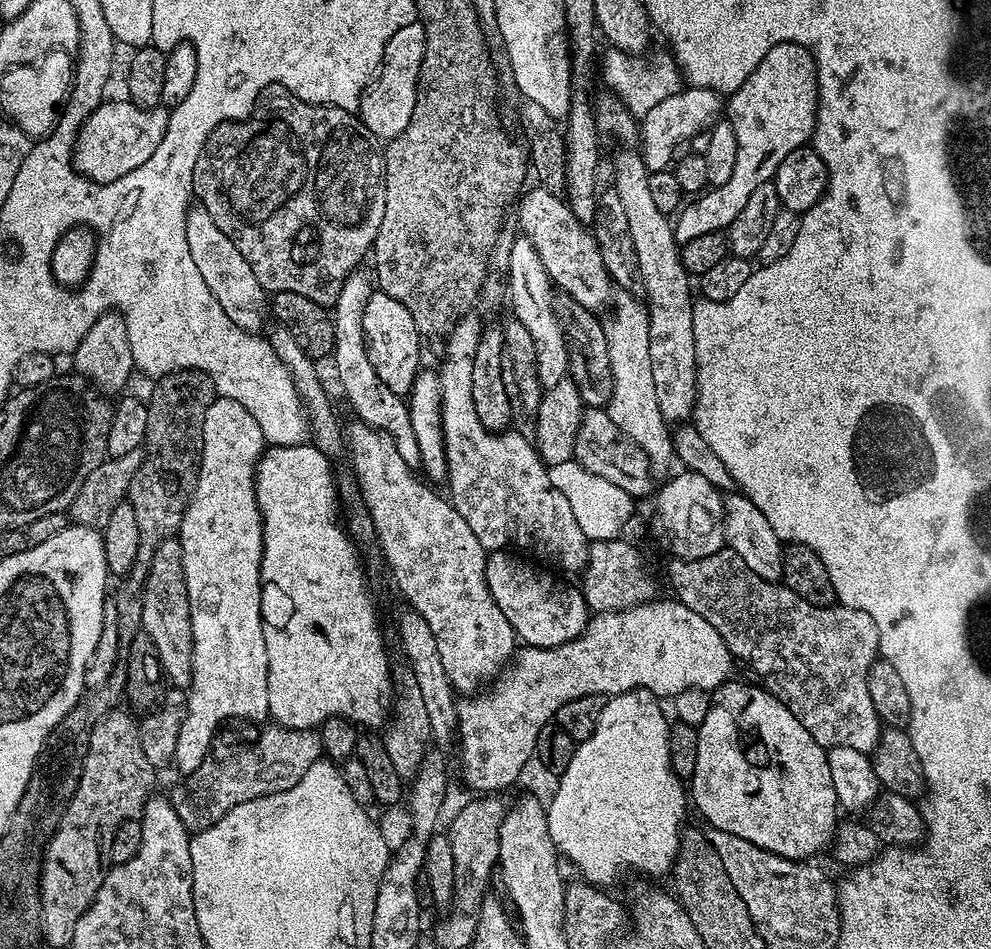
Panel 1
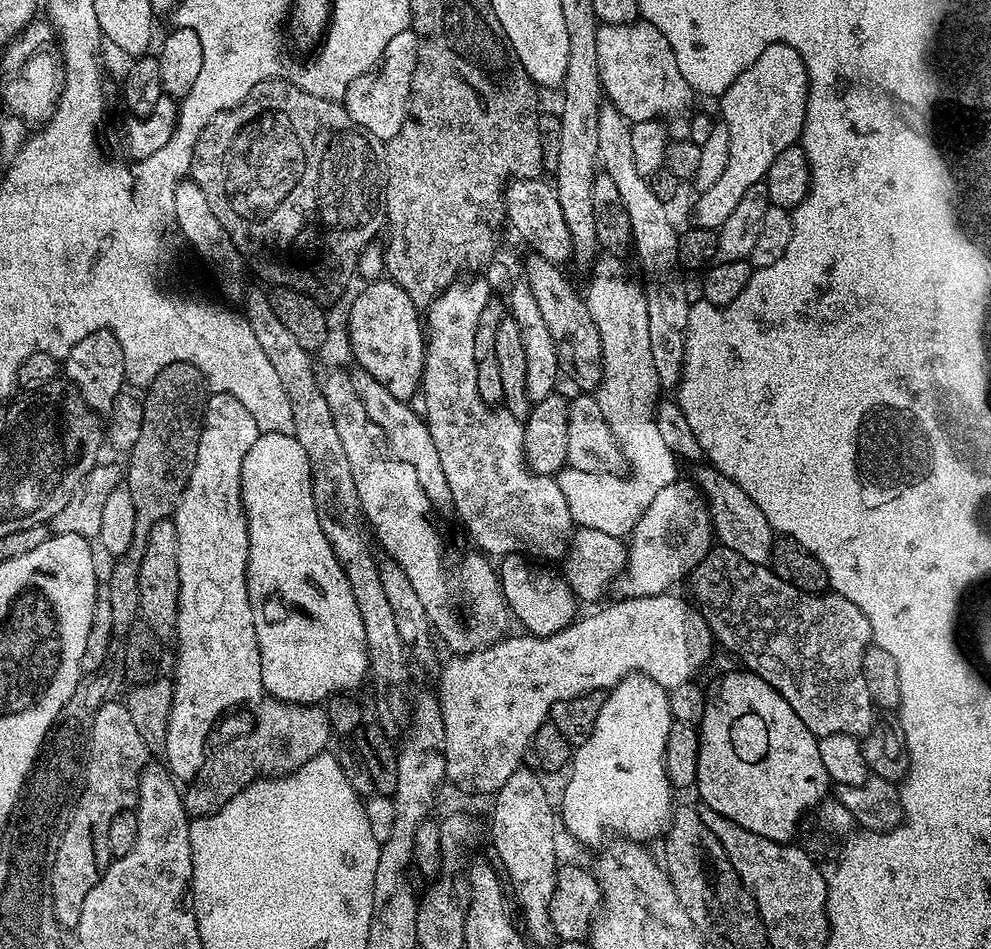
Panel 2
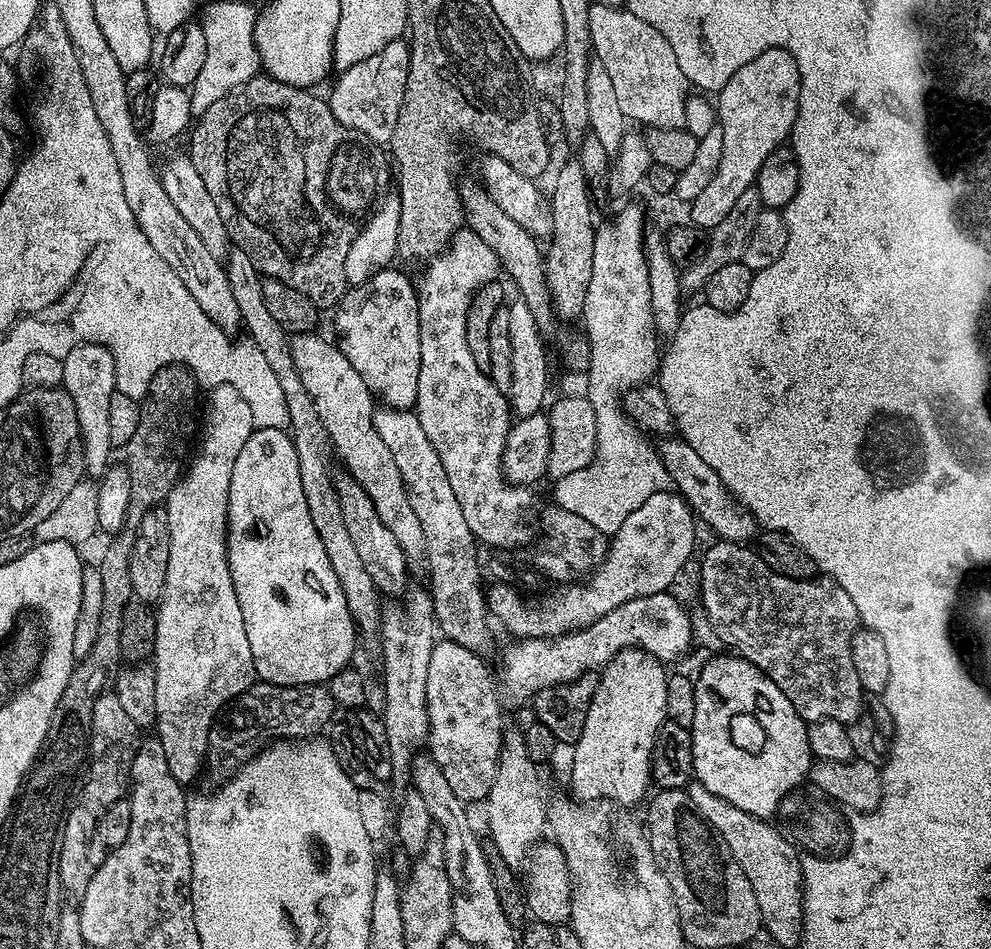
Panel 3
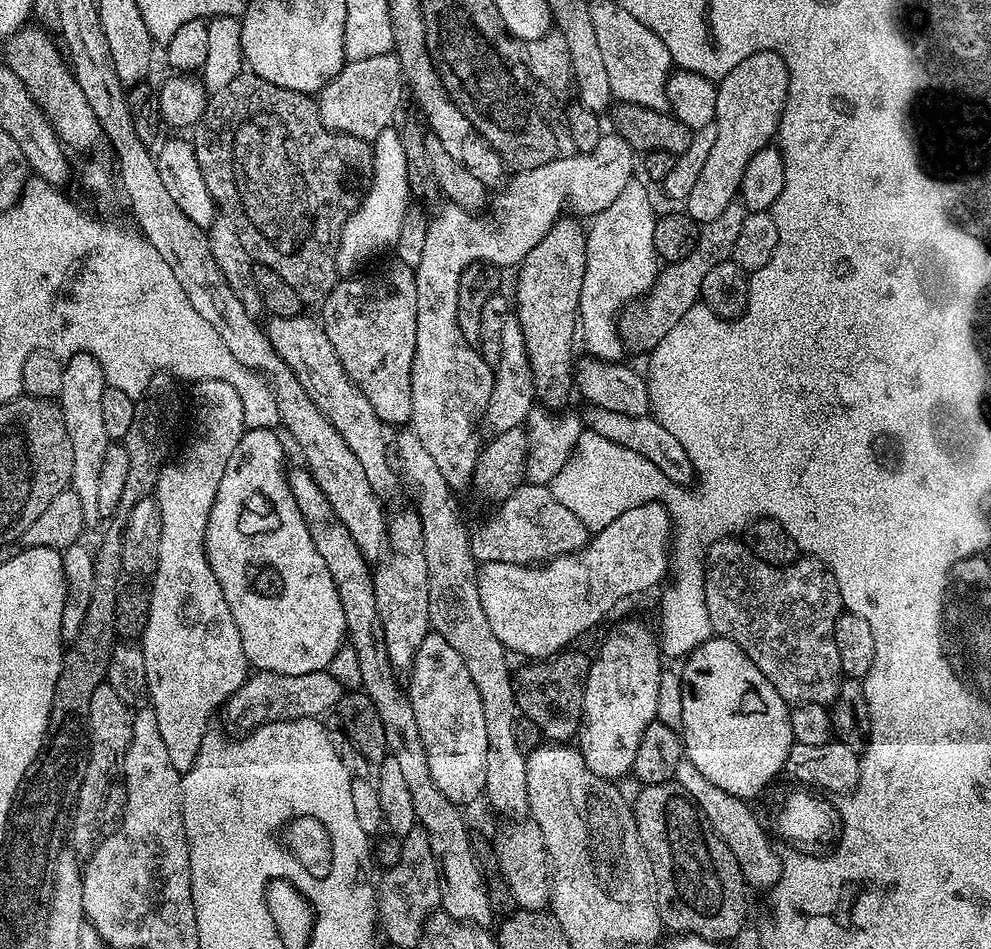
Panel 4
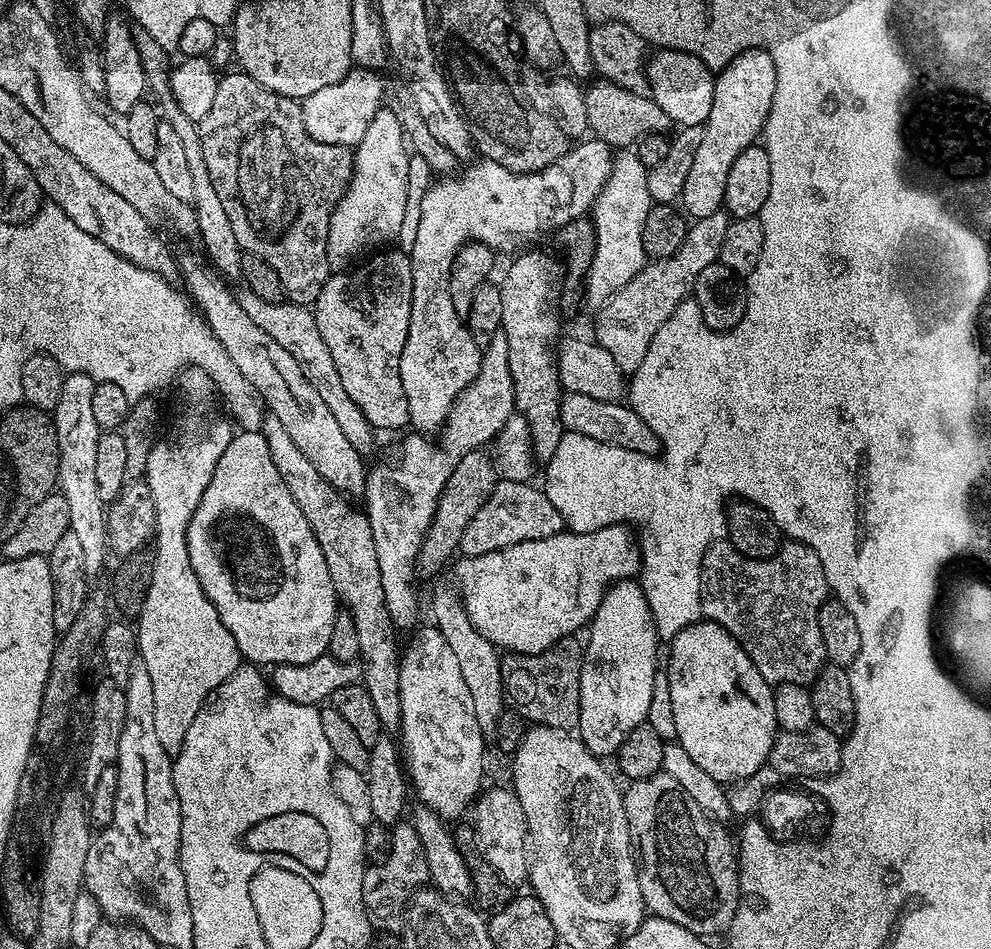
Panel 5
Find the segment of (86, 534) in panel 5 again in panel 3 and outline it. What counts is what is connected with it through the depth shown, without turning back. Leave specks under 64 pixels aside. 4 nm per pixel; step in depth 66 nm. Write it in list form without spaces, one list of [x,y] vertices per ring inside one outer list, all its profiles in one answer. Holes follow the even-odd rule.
[[[79,344],[62,359],[64,361],[62,386],[74,400],[80,437],[84,443],[84,471],[89,477],[99,478],[104,475],[104,469],[109,467],[108,455],[113,455],[114,452],[110,442],[110,398],[118,391],[118,374],[114,370],[114,358],[110,350],[106,350],[106,346]]]

